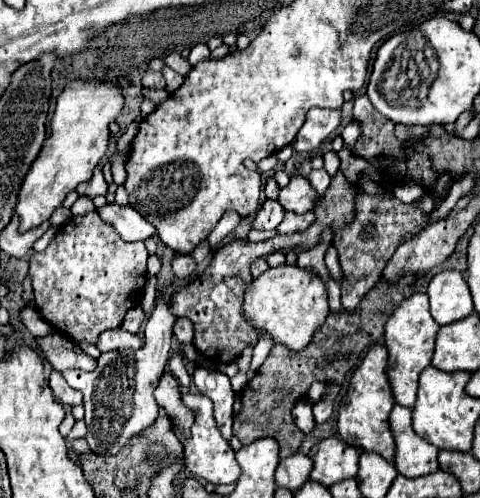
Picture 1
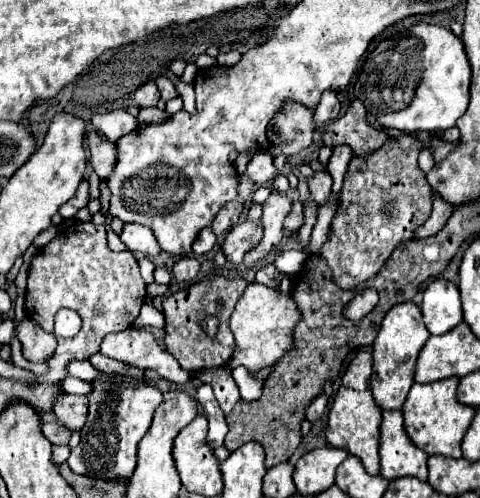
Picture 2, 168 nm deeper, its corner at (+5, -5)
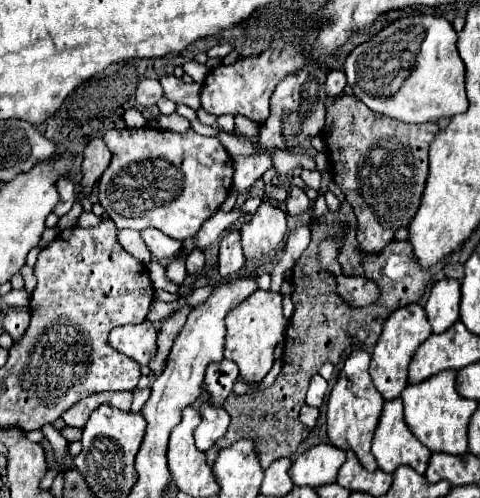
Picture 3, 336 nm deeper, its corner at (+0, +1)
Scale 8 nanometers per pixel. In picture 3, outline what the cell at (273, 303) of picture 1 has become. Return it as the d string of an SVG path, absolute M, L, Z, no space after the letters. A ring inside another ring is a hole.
M256 290L246 302L240 302L230 314L226 314L224 358L236 362L240 382L258 384L264 380L274 362L274 348L284 340L286 326L288 320L282 314L282 294L272 294L268 290Z

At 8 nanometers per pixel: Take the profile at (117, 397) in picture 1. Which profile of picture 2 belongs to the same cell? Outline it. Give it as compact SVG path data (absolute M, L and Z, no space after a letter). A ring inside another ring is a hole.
M99 372L99 376L91 382L91 392L87 398L89 412L87 422L81 428L81 442L79 446L71 448L71 456L67 460L71 470L85 476L101 476L105 480L129 480L137 466L137 446L149 430L153 412L163 400L163 392L155 388L145 374L127 376Z

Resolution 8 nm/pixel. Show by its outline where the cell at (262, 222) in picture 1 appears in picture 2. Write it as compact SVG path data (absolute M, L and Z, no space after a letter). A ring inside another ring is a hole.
M241 222L237 224L223 240L221 248L225 252L225 256L233 262L233 264L241 264L245 252L249 252L249 248L255 248L261 242L261 222Z

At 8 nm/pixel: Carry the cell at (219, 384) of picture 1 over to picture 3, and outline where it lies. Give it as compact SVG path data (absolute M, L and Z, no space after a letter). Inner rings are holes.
M210 402L200 404L198 412L200 412L202 422L194 430L194 444L200 452L204 452L210 446L214 446L214 442L218 438L222 438L226 434L226 428L230 424L230 416L226 414L224 408L216 408Z

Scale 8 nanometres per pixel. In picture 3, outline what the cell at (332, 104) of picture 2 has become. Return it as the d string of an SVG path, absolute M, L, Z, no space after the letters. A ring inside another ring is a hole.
M330 70L326 76L326 94L330 98L336 98L342 94L346 86L346 74L342 70Z

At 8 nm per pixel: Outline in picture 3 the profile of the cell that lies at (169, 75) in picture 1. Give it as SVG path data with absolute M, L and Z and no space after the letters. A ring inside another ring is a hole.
M164 76L160 80L162 88L164 88L164 96L168 100L172 100L174 104L184 104L190 108L200 108L200 84L184 84L182 80L178 80L176 76Z

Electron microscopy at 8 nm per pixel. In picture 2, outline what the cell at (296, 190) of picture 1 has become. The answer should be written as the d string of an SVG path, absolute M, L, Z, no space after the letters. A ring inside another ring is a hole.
M273 192L265 202L263 202L263 216L261 216L261 224L263 224L263 228L265 228L265 234L263 234L263 240L259 242L259 246L257 248L253 248L253 250L249 250L247 254L245 254L245 266L249 268L249 266L253 266L257 260L261 260L261 258L265 258L265 256L269 256L271 252L275 252L275 250L271 250L271 248L277 248L279 244L281 244L281 238L283 238L283 220L285 220L285 216L289 214L289 208L293 206L293 200L289 198L289 194L285 194L285 192Z

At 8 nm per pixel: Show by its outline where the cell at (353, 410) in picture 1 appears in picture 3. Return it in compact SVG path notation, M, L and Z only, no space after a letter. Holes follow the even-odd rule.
M362 348L354 350L346 362L342 372L338 374L336 386L332 388L330 396L328 396L328 412L326 412L326 430L328 430L328 440L332 446L342 448L342 450L352 450L356 454L356 458L360 460L360 464L374 472L378 470L376 460L370 452L370 444L372 444L372 436L374 430L378 426L380 414L382 414L382 406L384 406L384 398L380 396L380 392L374 388L372 378L368 374L368 366L370 366L370 354Z

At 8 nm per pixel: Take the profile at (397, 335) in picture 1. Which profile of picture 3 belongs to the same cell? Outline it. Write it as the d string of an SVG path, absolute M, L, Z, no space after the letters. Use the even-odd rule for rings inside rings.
M408 304L404 308L394 310L388 320L384 322L382 334L374 346L372 362L370 362L370 376L376 390L382 394L384 400L394 400L400 392L408 386L408 364L416 352L416 348L432 334L424 308L418 304Z

